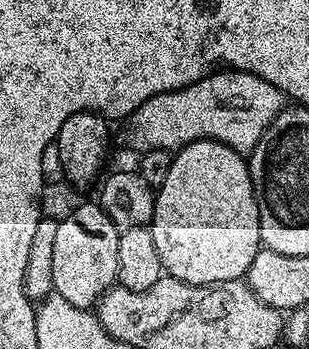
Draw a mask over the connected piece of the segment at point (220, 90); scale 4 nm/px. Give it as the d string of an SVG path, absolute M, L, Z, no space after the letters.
M227 68L221 72L212 73L207 78L201 78L199 82L195 82L192 86L185 86L182 90L174 90L170 94L157 94L155 98L149 98L128 119L130 142L138 149L138 152L147 150L177 152L193 142L219 142L232 148L237 154L246 156L256 148L264 128L268 128L268 124L272 124L274 117L283 108L284 96L275 86L268 84L268 80L243 70Z

